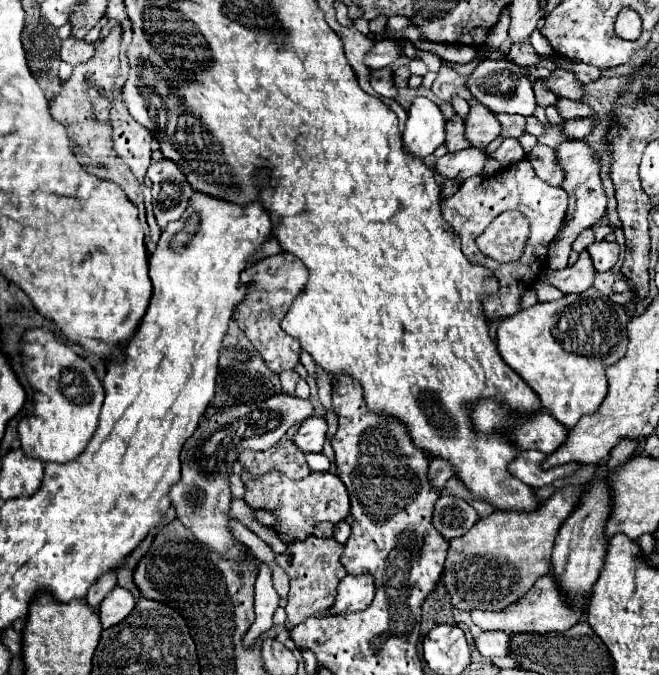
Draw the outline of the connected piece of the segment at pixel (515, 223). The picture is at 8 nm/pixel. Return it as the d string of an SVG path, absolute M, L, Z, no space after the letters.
M503 212L477 238L477 246L483 254L491 256L497 262L513 262L523 254L527 238L527 218L521 212Z

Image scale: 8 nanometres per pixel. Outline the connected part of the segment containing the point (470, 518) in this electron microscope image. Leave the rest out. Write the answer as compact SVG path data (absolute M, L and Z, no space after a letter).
M439 496L433 510L433 526L441 532L445 540L463 536L477 522L477 512L471 504L457 496Z

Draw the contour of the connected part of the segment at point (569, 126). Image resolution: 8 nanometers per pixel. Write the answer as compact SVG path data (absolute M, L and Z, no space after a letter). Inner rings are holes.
M575 118L563 124L563 132L567 134L567 138L585 138L591 130L593 130L591 118Z

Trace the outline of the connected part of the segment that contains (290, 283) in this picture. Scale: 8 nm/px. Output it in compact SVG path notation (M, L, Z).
M289 252L263 258L241 274L241 282L251 282L251 286L245 300L235 308L235 322L243 328L251 344L261 352L265 366L277 374L285 370L295 370L295 366L299 364L299 344L283 332L281 320L285 318L285 312L289 312L293 300L305 290L307 280L309 270L297 256Z

